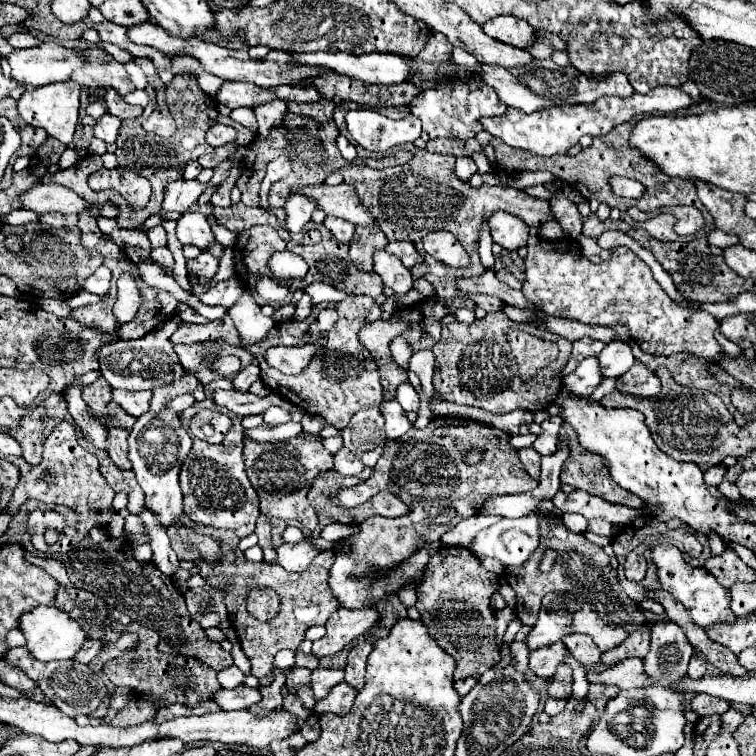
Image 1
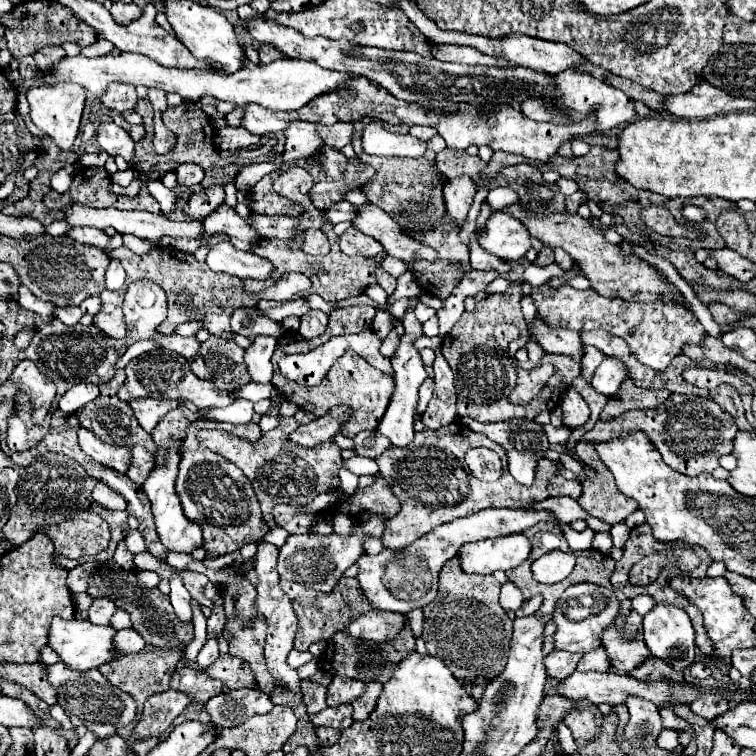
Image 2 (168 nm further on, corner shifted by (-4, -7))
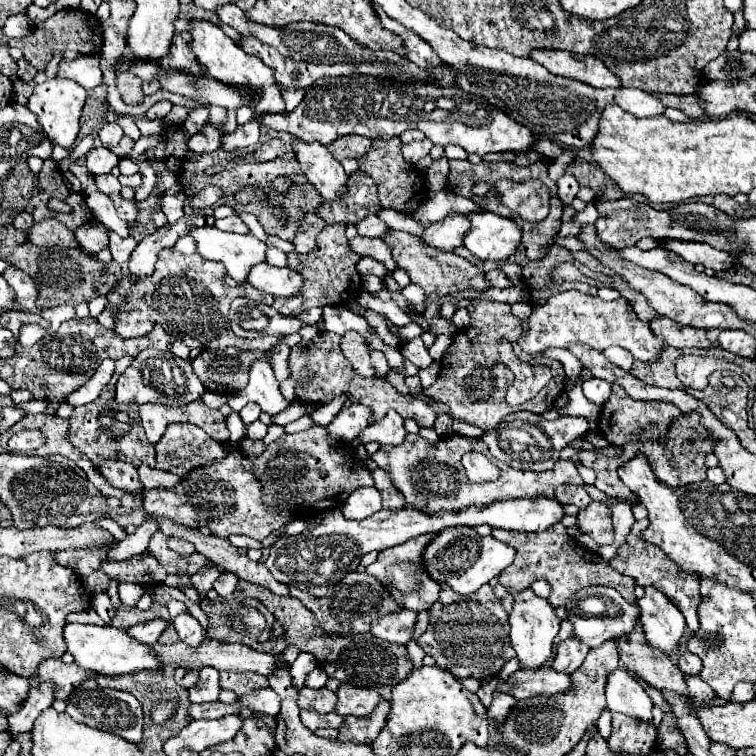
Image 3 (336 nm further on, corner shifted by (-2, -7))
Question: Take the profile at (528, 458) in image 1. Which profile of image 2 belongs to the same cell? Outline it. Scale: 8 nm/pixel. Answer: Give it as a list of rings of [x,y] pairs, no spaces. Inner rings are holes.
[[[552,476],[548,484],[550,496],[572,496],[574,500],[582,494],[582,484],[580,482],[570,482],[564,476]]]

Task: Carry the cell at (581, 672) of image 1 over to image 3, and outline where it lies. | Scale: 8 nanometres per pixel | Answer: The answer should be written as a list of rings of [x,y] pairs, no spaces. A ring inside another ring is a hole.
[[[604,710],[604,712],[602,712],[602,716],[600,716],[598,722],[596,722],[596,728],[598,728],[598,732],[600,732],[604,738],[610,736],[610,730],[612,730],[612,712],[610,712],[610,710]]]

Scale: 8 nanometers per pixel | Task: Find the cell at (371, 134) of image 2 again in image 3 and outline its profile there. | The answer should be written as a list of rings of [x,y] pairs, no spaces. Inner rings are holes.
[[[426,138],[422,142],[408,142],[408,144],[402,144],[402,154],[406,158],[406,162],[412,162],[412,164],[418,164],[418,160],[422,160],[424,156],[428,156],[432,148],[432,142]]]

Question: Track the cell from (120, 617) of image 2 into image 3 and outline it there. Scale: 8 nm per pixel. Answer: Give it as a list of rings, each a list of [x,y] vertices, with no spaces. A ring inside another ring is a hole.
[[[106,592],[97,594],[91,603],[91,607],[104,620],[106,625],[110,624],[116,613],[111,604],[110,597],[108,596],[108,594],[106,594]]]

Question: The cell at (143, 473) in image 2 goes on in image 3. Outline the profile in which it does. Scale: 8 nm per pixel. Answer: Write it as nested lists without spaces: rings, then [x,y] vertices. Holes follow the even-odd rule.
[[[138,466],[138,474],[140,474],[140,482],[146,490],[150,490],[150,488],[174,488],[180,482],[178,476],[164,472],[164,470],[158,470],[158,468],[150,468],[150,466]]]

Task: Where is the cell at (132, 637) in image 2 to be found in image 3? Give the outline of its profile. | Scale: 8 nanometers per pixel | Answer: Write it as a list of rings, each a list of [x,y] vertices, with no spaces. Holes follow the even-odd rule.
[[[152,620],[152,622],[144,622],[144,624],[132,626],[128,630],[128,634],[134,640],[138,640],[138,642],[142,642],[146,646],[152,646],[152,644],[156,644],[156,640],[158,640],[158,636],[162,634],[164,628],[166,628],[166,622],[164,620]]]

